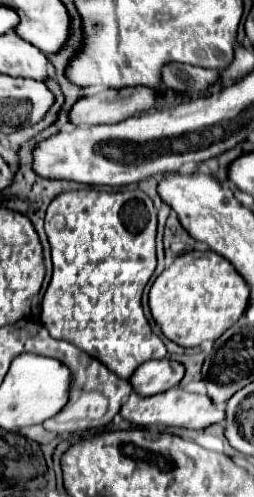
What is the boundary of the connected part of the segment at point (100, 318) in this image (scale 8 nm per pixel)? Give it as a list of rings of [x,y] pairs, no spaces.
[[[95,189],[67,191],[51,201],[45,215],[45,233],[51,243],[53,277],[43,295],[41,321],[47,325],[51,337],[73,343],[81,351],[99,359],[121,379],[129,379],[133,371],[149,359],[163,359],[167,355],[165,345],[151,331],[141,307],[141,293],[157,267],[157,211],[153,201],[137,189],[115,193]]]

